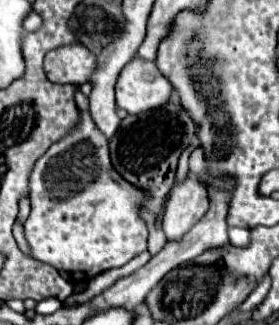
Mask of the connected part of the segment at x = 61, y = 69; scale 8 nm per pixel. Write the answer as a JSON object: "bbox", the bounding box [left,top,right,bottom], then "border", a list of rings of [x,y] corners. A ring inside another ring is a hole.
{"bbox":[44,45,94,85],"border":[[[64,45],[44,57],[44,73],[52,83],[82,85],[94,71],[94,55],[82,45]]]}

